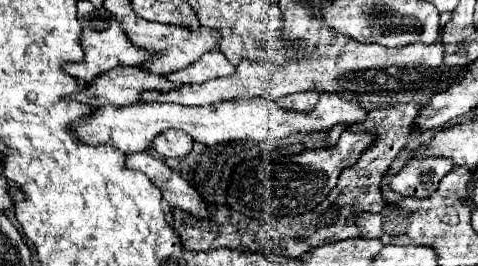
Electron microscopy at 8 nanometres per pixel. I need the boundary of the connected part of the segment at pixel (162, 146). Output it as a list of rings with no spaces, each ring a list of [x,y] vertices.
[[[167,130],[155,136],[153,148],[163,158],[183,158],[193,148],[193,138],[183,130]]]

